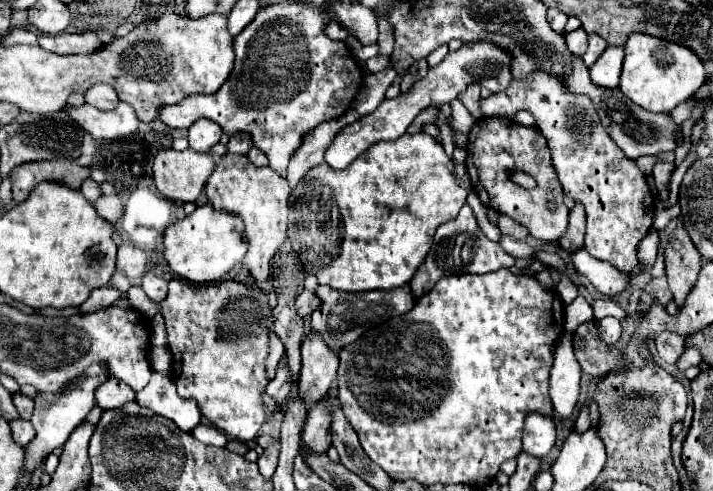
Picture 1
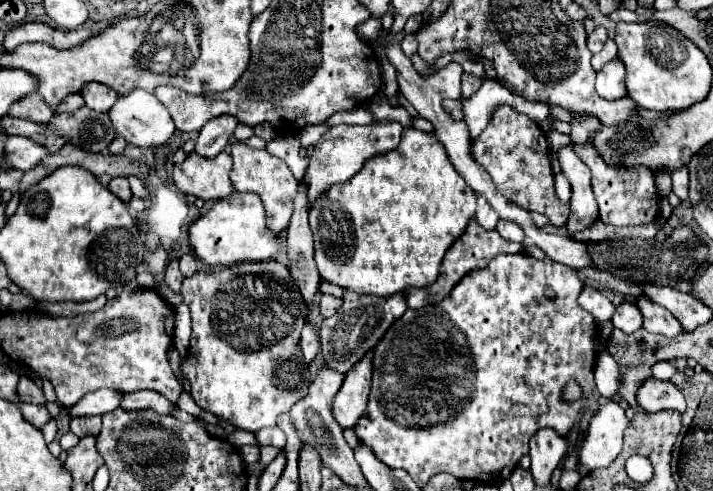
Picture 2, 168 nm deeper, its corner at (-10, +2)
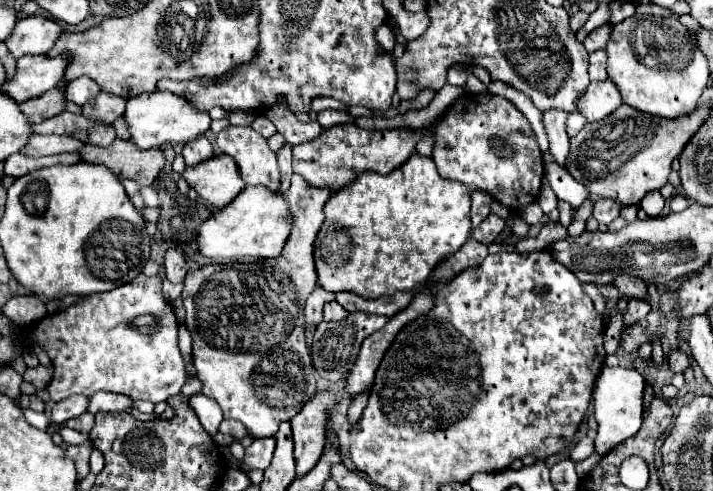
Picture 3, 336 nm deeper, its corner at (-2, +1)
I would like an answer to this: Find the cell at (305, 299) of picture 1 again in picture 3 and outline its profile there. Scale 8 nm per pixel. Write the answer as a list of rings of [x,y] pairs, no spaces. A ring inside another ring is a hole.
[[[331,301],[325,305],[323,309],[323,321],[341,321],[343,317],[347,317],[349,313],[337,303],[337,301]]]

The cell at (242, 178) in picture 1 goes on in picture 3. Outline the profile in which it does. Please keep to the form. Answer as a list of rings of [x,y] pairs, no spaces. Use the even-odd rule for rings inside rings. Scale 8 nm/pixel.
[[[227,127],[217,135],[217,147],[231,155],[247,183],[261,183],[271,191],[279,191],[279,165],[267,139],[251,127]]]

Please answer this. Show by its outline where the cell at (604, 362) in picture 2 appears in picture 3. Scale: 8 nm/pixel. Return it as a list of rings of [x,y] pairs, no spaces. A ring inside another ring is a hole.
[[[603,367],[595,391],[593,391],[593,405],[595,405],[595,419],[599,423],[595,447],[599,455],[607,455],[615,445],[621,441],[627,441],[633,437],[643,421],[643,387],[645,379],[637,369],[625,369],[625,367]]]

